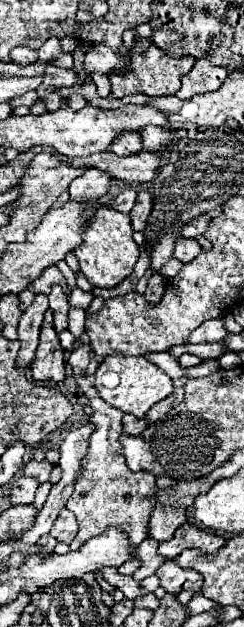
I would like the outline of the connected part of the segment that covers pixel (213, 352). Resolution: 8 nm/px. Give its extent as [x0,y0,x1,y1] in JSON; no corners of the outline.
[168,342,228,360]

